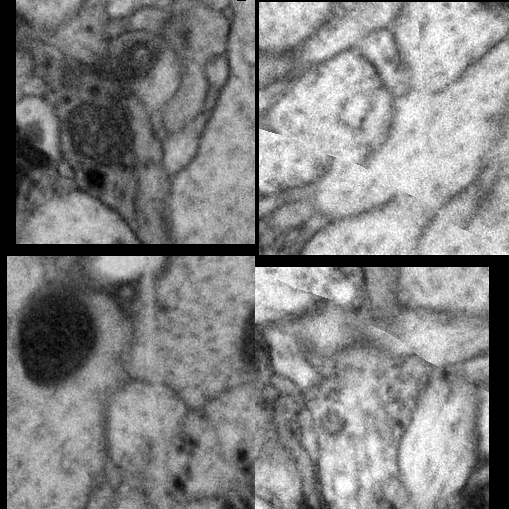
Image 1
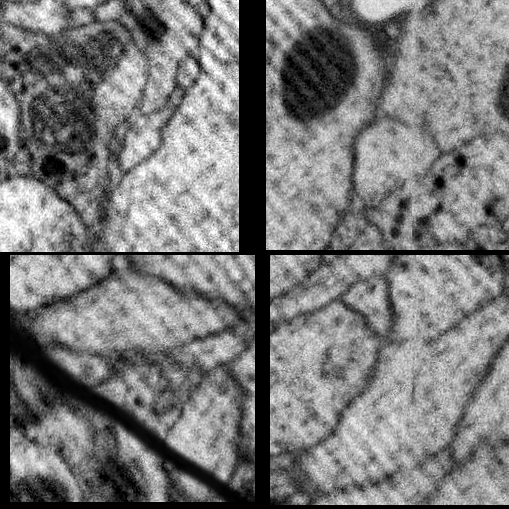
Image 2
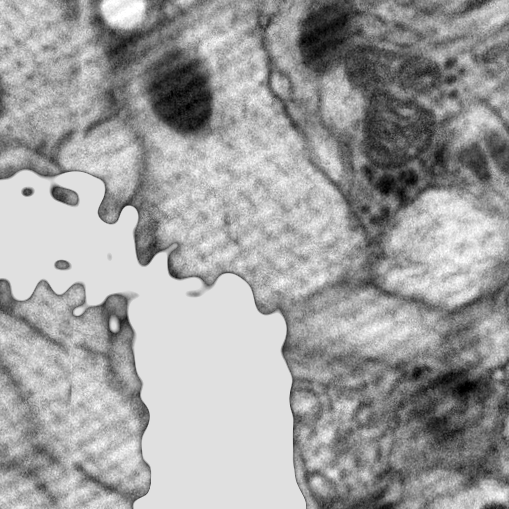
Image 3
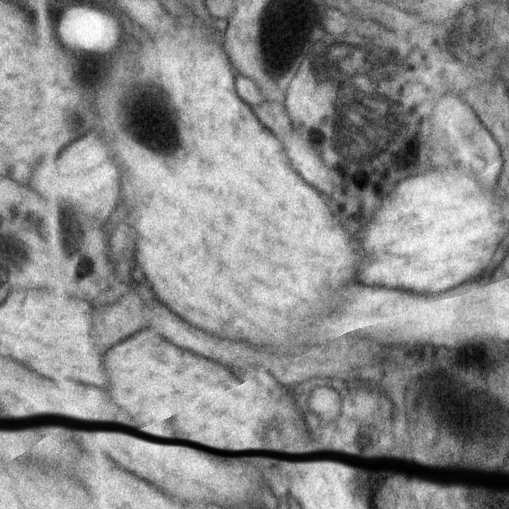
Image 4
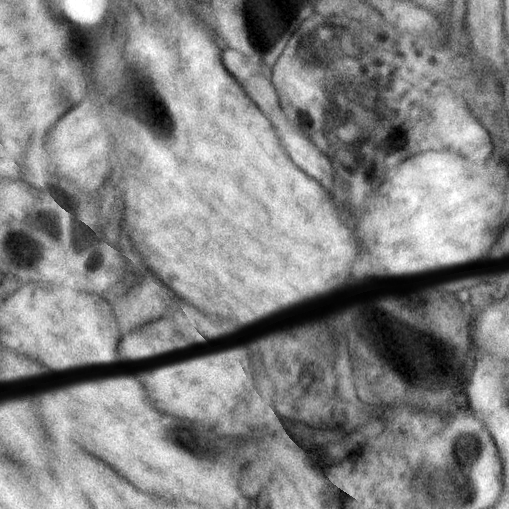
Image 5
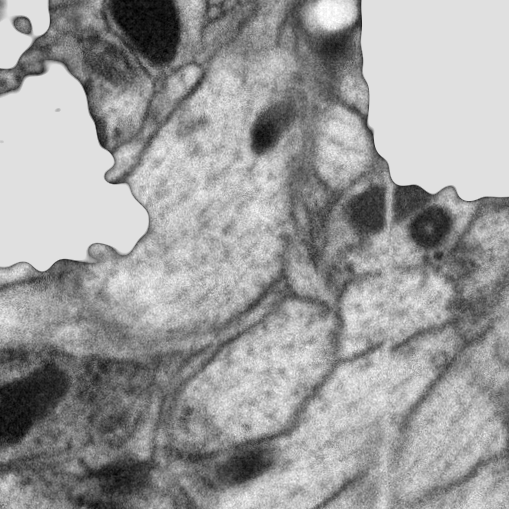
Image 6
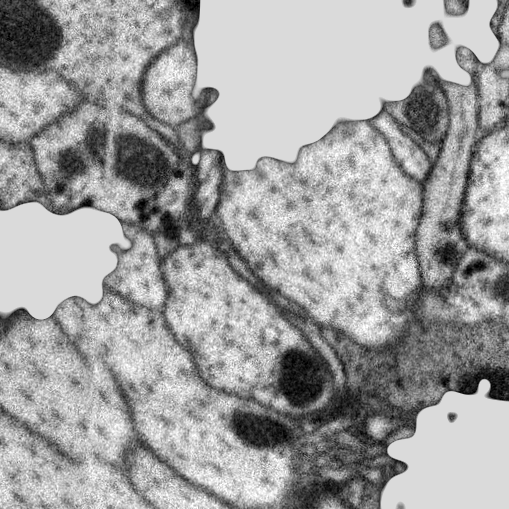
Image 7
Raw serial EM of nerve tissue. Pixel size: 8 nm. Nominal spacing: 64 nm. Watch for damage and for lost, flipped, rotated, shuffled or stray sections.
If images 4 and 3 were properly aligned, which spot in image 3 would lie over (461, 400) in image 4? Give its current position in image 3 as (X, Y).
(440, 415)

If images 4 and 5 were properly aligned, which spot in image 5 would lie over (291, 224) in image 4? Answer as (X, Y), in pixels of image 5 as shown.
(280, 207)

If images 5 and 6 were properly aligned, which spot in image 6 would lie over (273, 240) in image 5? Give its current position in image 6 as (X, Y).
(161, 239)

